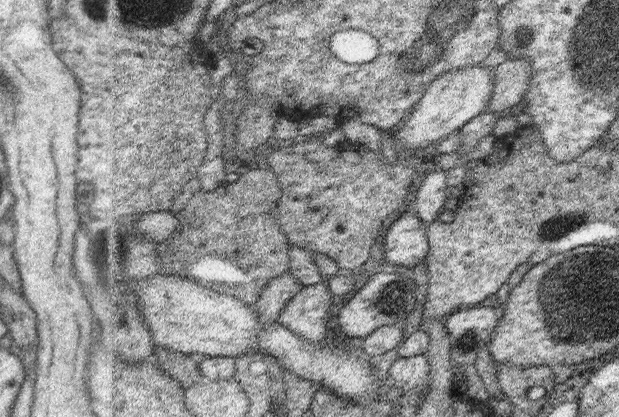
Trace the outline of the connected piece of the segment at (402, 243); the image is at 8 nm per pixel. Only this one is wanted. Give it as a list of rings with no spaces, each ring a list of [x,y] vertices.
[[[407,212],[397,219],[386,236],[386,264],[398,264],[412,269],[427,258],[429,246],[429,224],[418,214]]]

